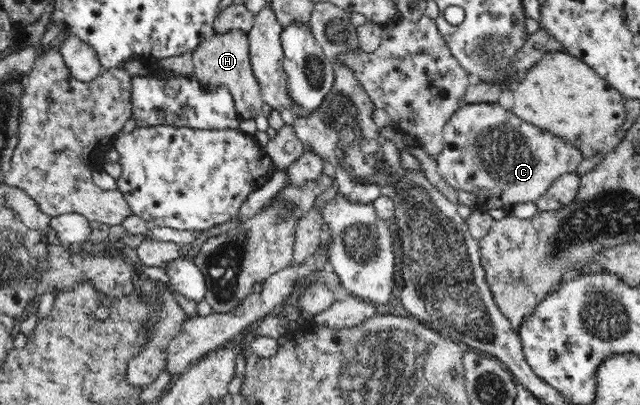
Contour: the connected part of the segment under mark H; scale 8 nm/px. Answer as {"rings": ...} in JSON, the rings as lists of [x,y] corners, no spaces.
{"rings":[[[234,30],[225,34],[213,34],[196,46],[192,56],[192,65],[195,79],[201,83],[203,91],[214,91],[222,86],[229,89],[233,103],[235,103],[235,113],[240,120],[255,121],[257,116],[263,113],[261,107],[264,100],[250,64],[248,33]]]}

